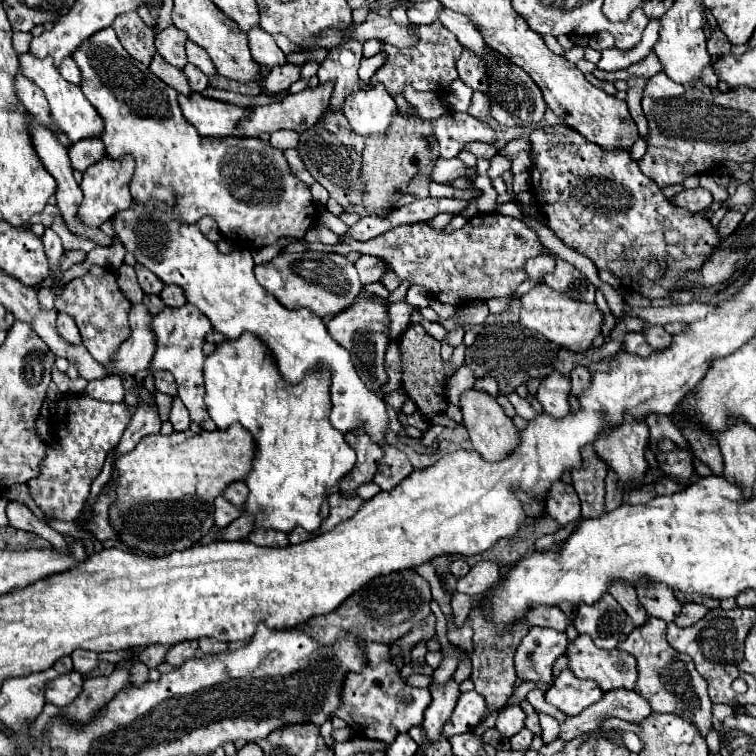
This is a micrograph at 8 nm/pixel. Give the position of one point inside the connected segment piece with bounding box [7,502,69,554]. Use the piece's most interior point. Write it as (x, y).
(20, 517)

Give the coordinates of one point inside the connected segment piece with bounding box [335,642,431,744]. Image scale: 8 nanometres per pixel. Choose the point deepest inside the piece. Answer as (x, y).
(378, 704)

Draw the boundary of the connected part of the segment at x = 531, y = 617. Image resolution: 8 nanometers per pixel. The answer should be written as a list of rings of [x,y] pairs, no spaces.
[[[535,604],[533,608],[529,608],[529,612],[525,616],[527,616],[527,622],[531,626],[553,628],[553,630],[559,630],[559,632],[565,632],[565,626],[569,624],[569,618],[557,606]]]

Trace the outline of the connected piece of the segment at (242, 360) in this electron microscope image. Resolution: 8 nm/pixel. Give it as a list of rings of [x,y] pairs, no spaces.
[[[243,332],[243,336],[235,340],[223,340],[221,344],[217,344],[215,352],[205,358],[203,378],[207,390],[205,408],[217,428],[225,430],[227,424],[239,422],[253,434],[257,444],[253,470],[245,480],[245,484],[249,486],[249,498],[243,510],[255,516],[257,528],[291,532],[299,524],[307,532],[315,532],[321,526],[319,506],[325,500],[325,492],[331,486],[337,486],[339,480],[355,464],[355,450],[351,448],[351,444],[347,444],[345,436],[337,428],[333,428],[329,420],[331,372],[319,364],[317,368],[311,368],[299,384],[289,384],[279,374],[273,354],[269,352],[269,348],[265,348],[263,340],[253,336],[251,332]]]

